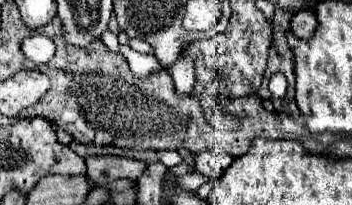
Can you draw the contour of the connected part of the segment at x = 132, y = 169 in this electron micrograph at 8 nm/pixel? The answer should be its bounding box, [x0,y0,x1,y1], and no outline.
[86,156,144,186]

